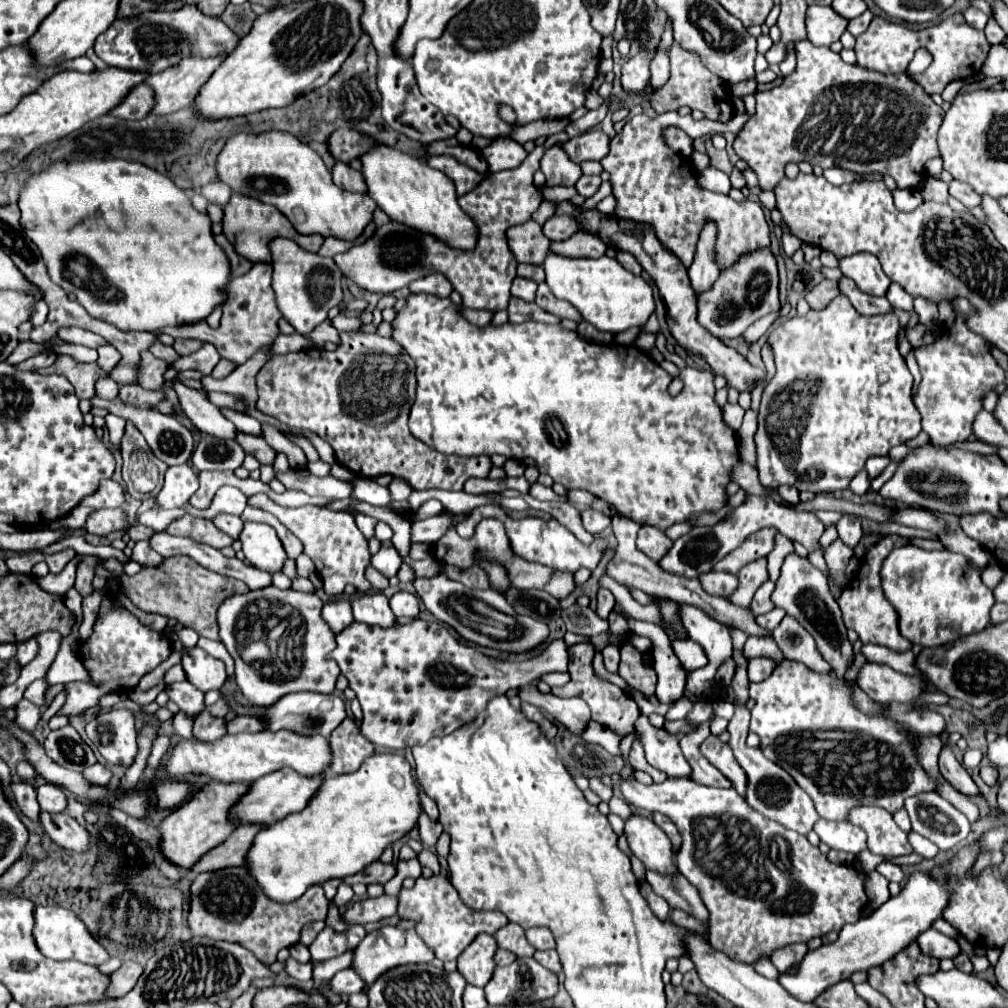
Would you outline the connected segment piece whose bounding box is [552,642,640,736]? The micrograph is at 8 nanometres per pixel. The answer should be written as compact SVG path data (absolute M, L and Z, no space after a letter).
M580 642L580 644L570 646L570 650L568 650L568 656L570 656L568 672L570 672L572 680L566 686L552 688L552 694L560 696L560 698L578 696L578 698L582 698L590 706L594 722L598 722L598 724L602 724L602 726L606 726L606 728L614 730L616 734L622 734L622 736L632 734L634 732L634 722L636 722L636 716L640 716L640 710L638 710L636 702L624 690L620 690L612 682L596 676L594 668L592 668L594 654L596 654L596 650L594 650L592 642Z

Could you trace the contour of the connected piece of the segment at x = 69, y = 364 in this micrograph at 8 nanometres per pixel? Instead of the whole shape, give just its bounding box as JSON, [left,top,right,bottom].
[38,356,104,400]

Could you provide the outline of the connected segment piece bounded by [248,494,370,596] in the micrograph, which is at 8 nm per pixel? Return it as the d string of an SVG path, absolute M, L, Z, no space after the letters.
M256 494L248 500L248 504L266 510L274 514L302 544L304 554L310 556L310 560L316 566L318 576L324 582L324 592L330 596L338 596L344 592L346 584L354 584L360 592L370 590L370 582L366 580L364 572L370 564L370 550L368 540L358 530L354 516L348 512L334 512L328 508L316 508L316 506L302 506L302 508L282 508L274 500L270 500L266 494Z

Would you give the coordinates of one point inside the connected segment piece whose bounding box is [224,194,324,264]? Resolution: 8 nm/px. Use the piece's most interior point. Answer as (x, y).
(250, 225)

